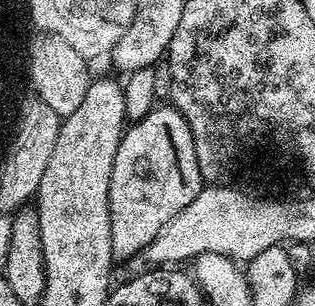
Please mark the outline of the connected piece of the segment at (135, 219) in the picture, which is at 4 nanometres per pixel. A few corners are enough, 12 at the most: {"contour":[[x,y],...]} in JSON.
{"contour":[[155,106],[122,134],[112,250],[145,252],[204,186],[192,130]]}

